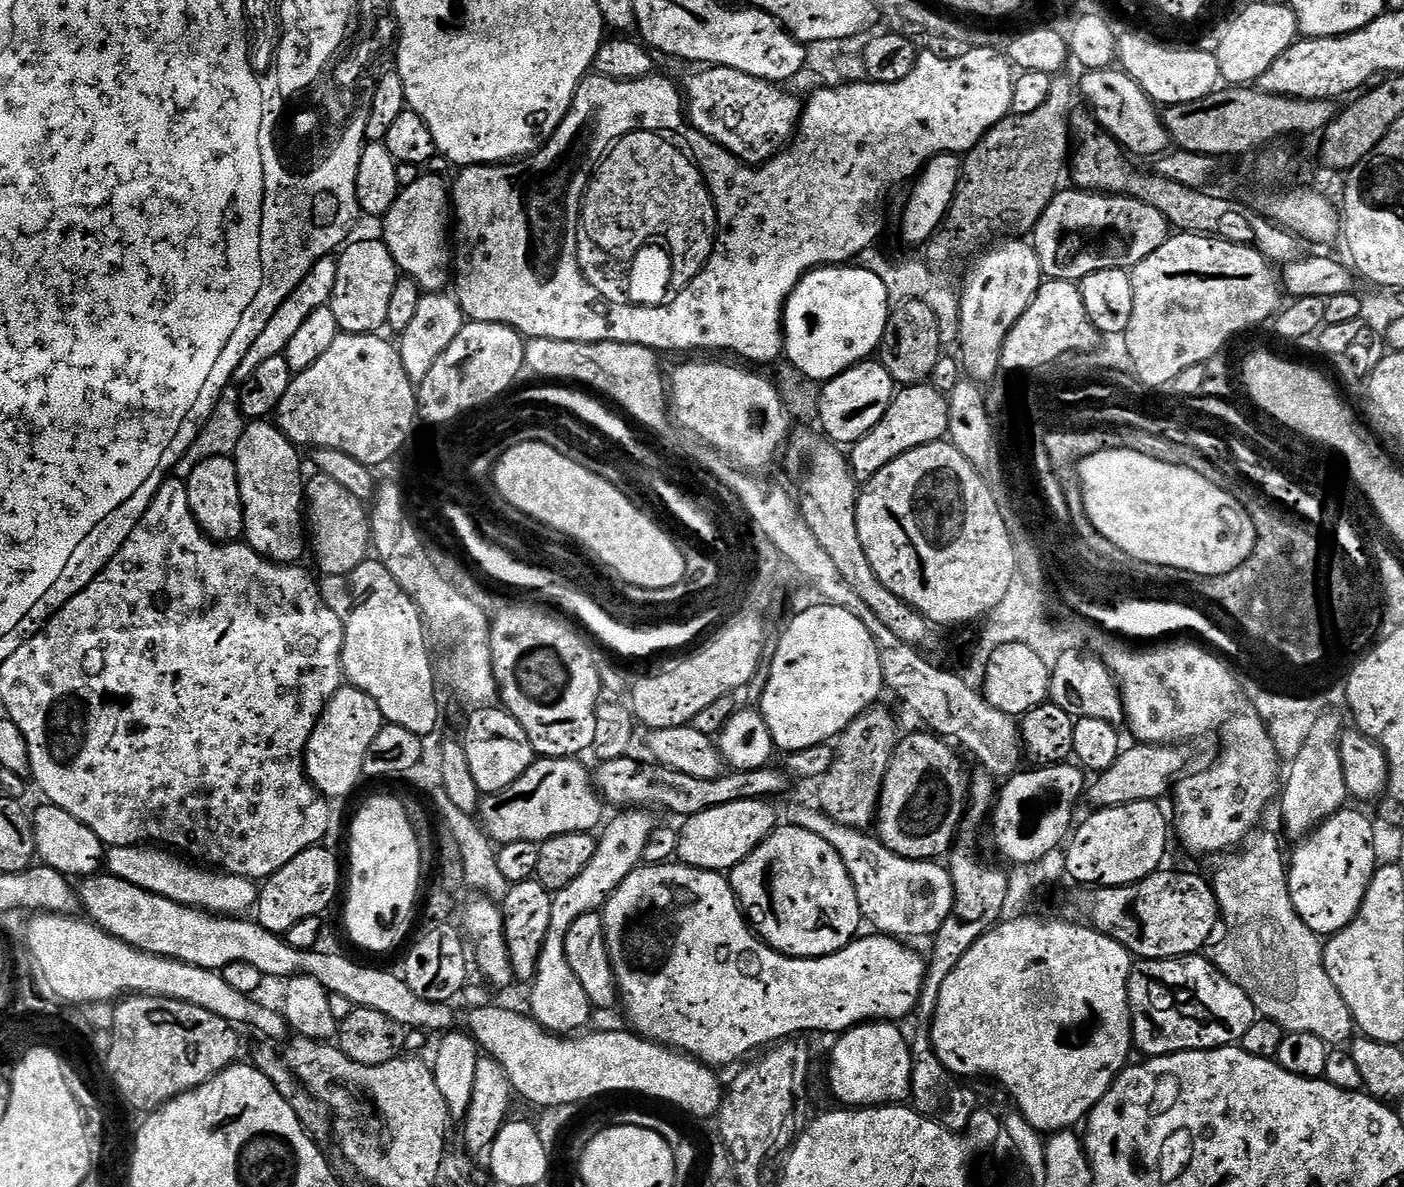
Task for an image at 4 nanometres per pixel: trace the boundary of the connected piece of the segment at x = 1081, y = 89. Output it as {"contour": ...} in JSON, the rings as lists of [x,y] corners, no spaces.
{"contour":[[[1119,67],[1103,68],[1097,72],[1085,71],[1078,80],[1078,92],[1089,100],[1090,111],[1100,123],[1101,129],[1107,132],[1125,153],[1136,156],[1159,158],[1169,151],[1170,137],[1164,128],[1164,121],[1157,105],[1150,97]]]}

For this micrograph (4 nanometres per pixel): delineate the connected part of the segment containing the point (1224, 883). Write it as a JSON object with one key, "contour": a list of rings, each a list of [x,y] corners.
{"contour":[[[1253,831],[1244,841],[1243,850],[1229,855],[1225,859],[1229,860],[1217,870],[1214,887],[1216,902],[1220,905],[1222,931],[1219,933],[1220,941],[1218,936],[1211,945],[1211,962],[1223,976],[1234,982],[1234,986],[1242,989],[1263,1019],[1278,1022],[1285,1033],[1314,1034],[1314,1038],[1322,1038],[1329,1046],[1347,1045],[1354,1036],[1350,1006],[1342,1002],[1342,994],[1338,994],[1334,982],[1330,982],[1330,974],[1326,974],[1321,937],[1312,932],[1294,910],[1292,889],[1288,887],[1286,856],[1280,853],[1280,844],[1276,839],[1277,833]]]}

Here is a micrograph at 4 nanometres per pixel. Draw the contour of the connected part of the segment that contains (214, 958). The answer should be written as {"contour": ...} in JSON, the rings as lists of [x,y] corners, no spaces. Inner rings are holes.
{"contour":[[[97,874],[83,877],[78,884],[80,907],[87,919],[108,936],[126,942],[151,956],[164,956],[190,966],[220,972],[230,962],[250,962],[264,976],[285,978],[309,976],[322,982],[329,994],[342,994],[350,998],[353,1006],[369,1008],[394,1018],[405,1030],[419,1030],[427,1034],[444,1034],[453,1027],[456,1016],[448,1004],[435,1004],[418,998],[404,981],[403,975],[383,972],[380,968],[367,968],[355,964],[336,952],[301,950],[290,946],[283,935],[266,930],[252,918],[222,916],[188,908],[170,898],[162,898],[150,890],[142,890],[117,876]]]}

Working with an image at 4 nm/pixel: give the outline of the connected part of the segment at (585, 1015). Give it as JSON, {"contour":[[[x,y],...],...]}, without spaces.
{"contour":[[[620,810],[615,815],[612,821],[609,819],[603,825],[599,833],[596,853],[594,858],[590,858],[590,866],[586,866],[586,870],[582,870],[582,874],[578,874],[578,878],[574,878],[570,886],[558,890],[552,897],[550,928],[541,948],[536,974],[530,981],[532,993],[528,996],[527,1011],[533,1020],[553,1034],[576,1034],[587,1029],[588,1019],[594,1013],[594,1005],[590,998],[586,998],[586,990],[582,990],[582,982],[578,982],[578,974],[574,974],[566,958],[566,946],[571,937],[568,935],[583,916],[588,916],[591,912],[599,913],[608,900],[608,895],[618,890],[618,886],[626,882],[635,868],[641,867],[643,851],[646,850],[654,829],[654,816],[651,812]]]}

